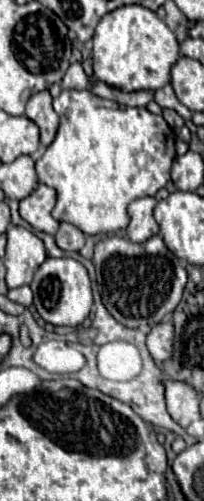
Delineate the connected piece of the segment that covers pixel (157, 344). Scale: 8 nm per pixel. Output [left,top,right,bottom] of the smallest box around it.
[146,323,174,363]

